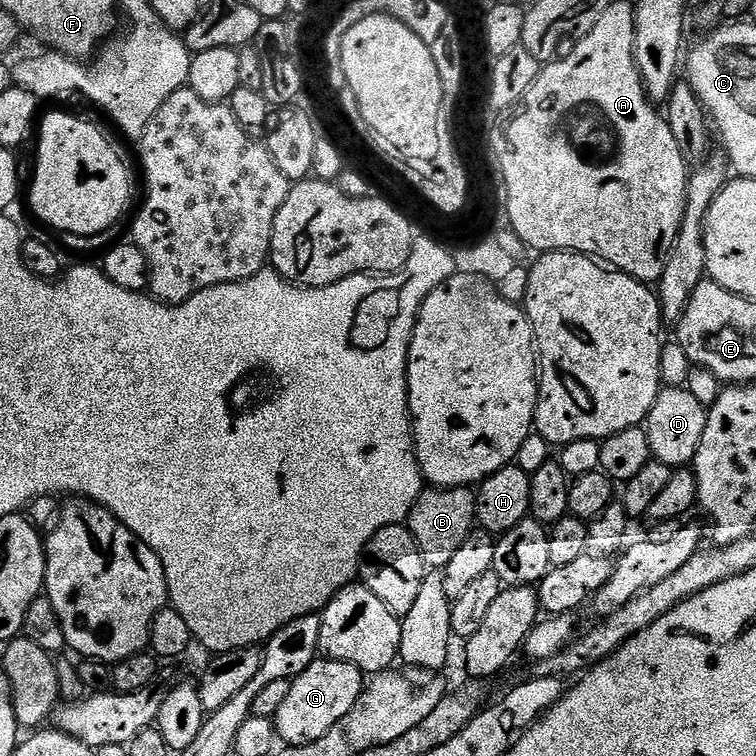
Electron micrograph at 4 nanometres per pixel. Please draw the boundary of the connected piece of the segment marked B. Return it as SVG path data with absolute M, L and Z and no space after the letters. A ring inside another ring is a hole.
M425 487L419 498L414 502L406 521L406 527L412 531L412 537L416 539L418 550L422 554L425 565L432 570L442 570L454 558L454 553L461 548L462 542L477 527L476 523L476 494L471 487L466 488L438 488Z

